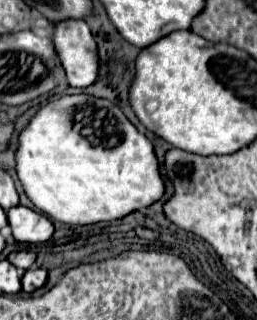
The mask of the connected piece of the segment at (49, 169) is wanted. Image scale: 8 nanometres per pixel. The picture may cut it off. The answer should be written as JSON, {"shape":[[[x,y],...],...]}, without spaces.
{"shape":[[[87,93],[55,97],[31,119],[29,127],[19,133],[17,175],[33,205],[49,219],[67,225],[93,225],[99,221],[123,219],[129,213],[157,203],[165,193],[153,143],[137,131],[115,103]]]}

